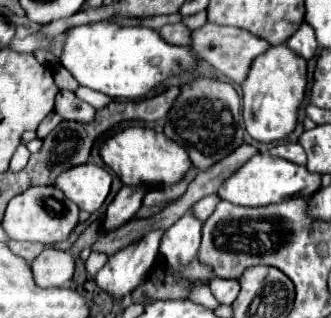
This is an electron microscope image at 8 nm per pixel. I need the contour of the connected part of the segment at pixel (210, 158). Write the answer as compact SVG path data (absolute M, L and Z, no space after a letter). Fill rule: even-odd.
M196 79L192 85L182 87L180 97L172 105L172 111L166 115L164 133L180 147L184 147L192 163L206 171L234 149L242 145L244 131L240 127L240 97L230 83Z

